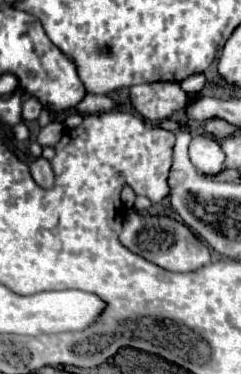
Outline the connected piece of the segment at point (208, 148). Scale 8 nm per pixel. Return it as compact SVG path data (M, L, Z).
M198 135L190 141L188 147L188 155L190 161L196 169L200 169L202 173L208 175L216 175L222 173L222 163L224 163L224 153L220 149L220 145L208 137L208 135Z

